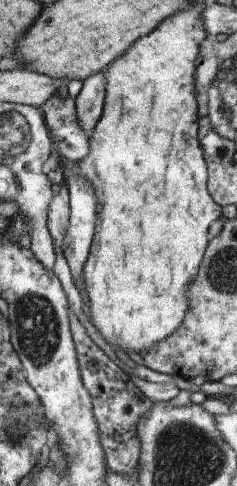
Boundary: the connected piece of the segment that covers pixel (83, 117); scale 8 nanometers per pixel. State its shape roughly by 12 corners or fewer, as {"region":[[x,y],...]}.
{"region":[[103,70],[83,81],[74,100],[79,126],[91,133],[102,117]]}

